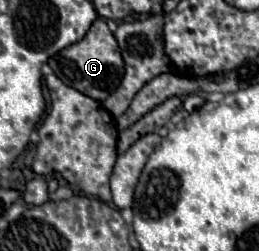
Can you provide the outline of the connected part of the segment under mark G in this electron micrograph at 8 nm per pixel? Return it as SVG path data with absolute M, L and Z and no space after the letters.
M98 18L92 28L88 30L88 34L64 48L62 52L58 52L56 56L52 56L48 60L50 68L54 70L54 74L70 88L76 88L78 92L98 100L98 102L104 102L120 84L122 80L122 74L124 74L124 62L122 62L122 56L120 56L120 50L118 50L118 44L116 44L116 38L114 34L108 30L106 22L102 18Z

